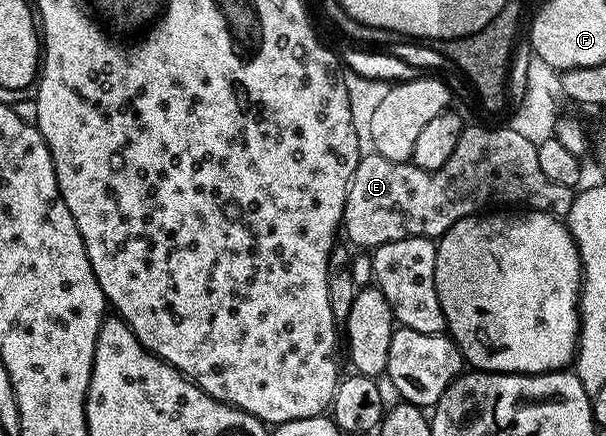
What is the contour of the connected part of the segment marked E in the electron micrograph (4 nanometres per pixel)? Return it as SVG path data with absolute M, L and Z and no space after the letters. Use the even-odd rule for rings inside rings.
M465 126L457 137L452 156L438 170L424 171L413 162L392 162L373 151L367 152L366 156L363 154L350 179L342 214L342 229L350 239L349 244L368 251L388 241L404 240L409 236L438 239L456 221L477 214L492 203L520 203L529 210L548 212L564 219L571 212L575 190L549 180L541 170L537 144L511 127L504 127Z

